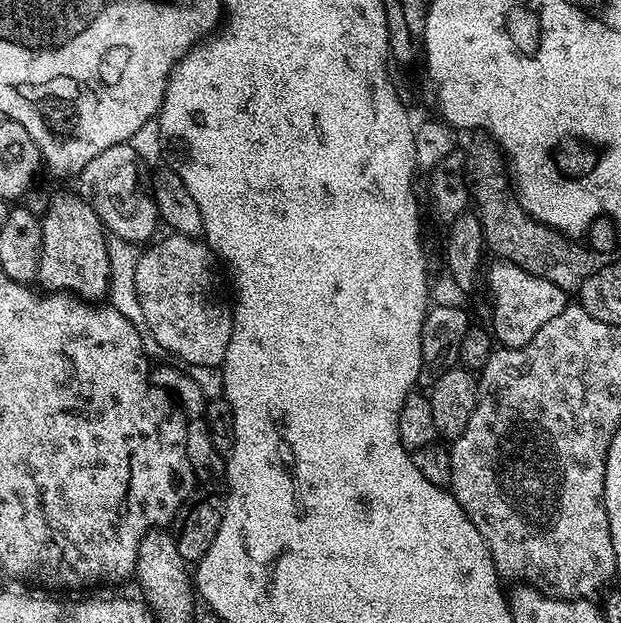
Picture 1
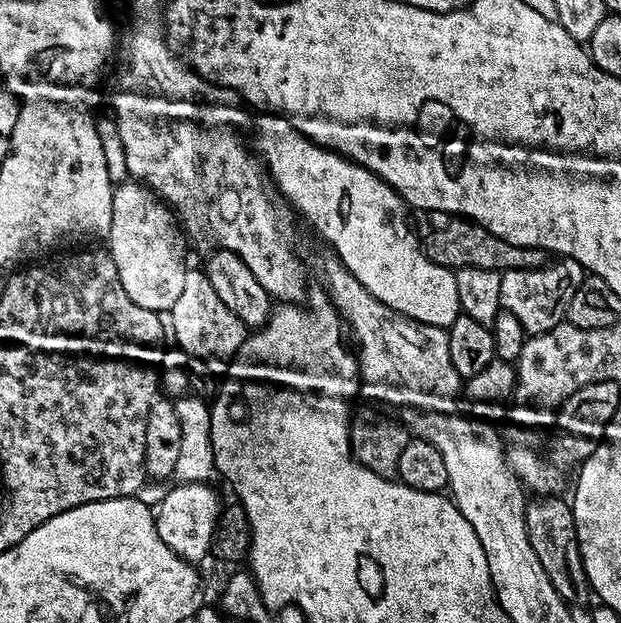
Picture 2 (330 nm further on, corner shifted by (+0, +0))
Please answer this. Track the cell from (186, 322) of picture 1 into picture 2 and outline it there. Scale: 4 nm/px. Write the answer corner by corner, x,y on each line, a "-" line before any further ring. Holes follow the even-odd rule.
190,270
186,274
186,282
182,285
182,294
178,302
174,302
170,313
170,336
189,357
215,362
215,360
231,361
236,351
244,345
246,329
238,314
222,303
222,298
210,286
210,278
202,270

